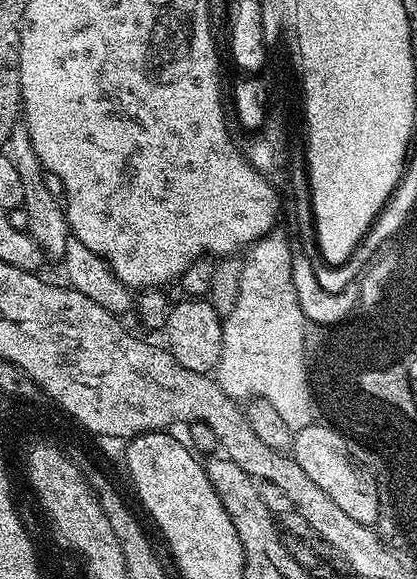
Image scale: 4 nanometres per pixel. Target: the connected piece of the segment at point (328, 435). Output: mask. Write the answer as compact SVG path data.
M318 421L295 432L291 454L303 471L347 514L362 525L371 527L378 521L378 485L376 477L348 452L349 440L335 426Z

